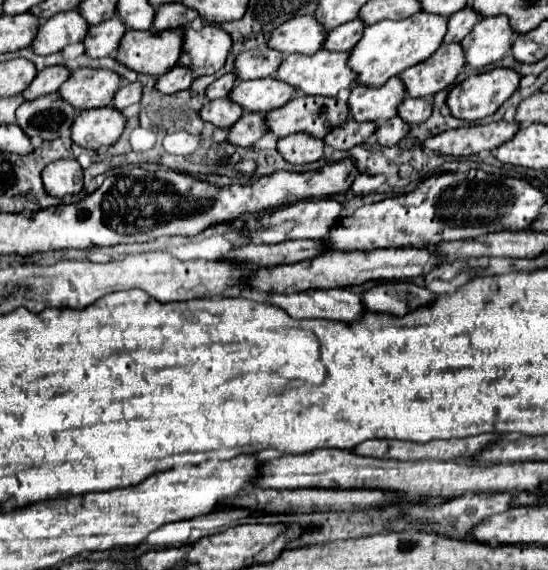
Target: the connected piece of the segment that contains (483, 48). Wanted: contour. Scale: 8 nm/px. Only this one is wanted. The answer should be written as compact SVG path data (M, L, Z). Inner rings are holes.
M506 16L482 18L474 30L460 42L466 58L466 66L482 68L486 64L498 62L508 50L512 32Z

